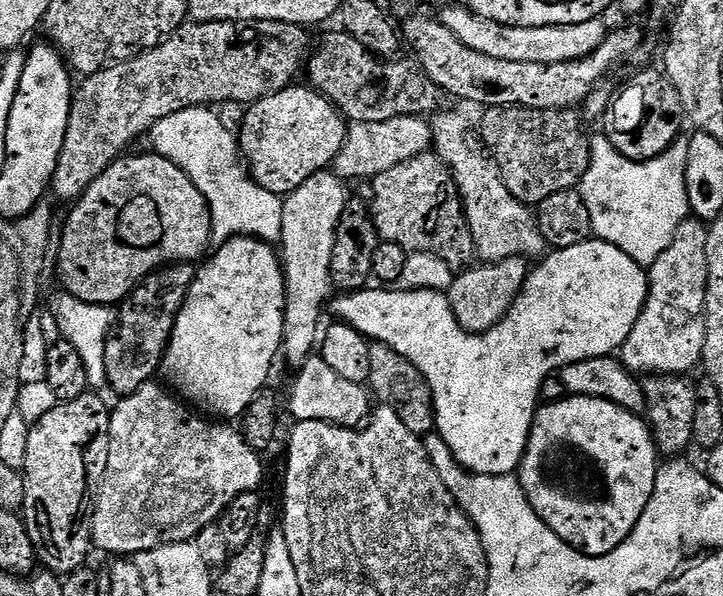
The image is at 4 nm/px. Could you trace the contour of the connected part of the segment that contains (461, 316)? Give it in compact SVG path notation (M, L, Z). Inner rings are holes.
M523 259L498 260L477 263L477 268L465 267L464 273L457 275L451 281L446 295L452 305L456 321L464 327L466 332L485 332L490 330L508 312L509 306L516 300L516 295L524 284L524 277L530 268Z

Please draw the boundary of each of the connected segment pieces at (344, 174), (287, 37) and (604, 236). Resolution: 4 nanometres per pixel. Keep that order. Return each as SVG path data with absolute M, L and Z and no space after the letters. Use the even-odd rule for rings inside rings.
M403 116L402 118L390 118L390 122L366 122L365 124L352 124L348 134L344 138L344 145L334 161L335 175L341 181L364 180L382 174L402 162L406 162L415 156L425 155L432 144L432 128L424 125L425 121L419 117Z
M219 20L218 22L185 22L172 33L168 39L163 40L158 46L153 48L145 48L139 52L134 58L129 60L121 60L119 62L109 63L107 66L101 67L99 70L93 71L91 74L85 75L84 80L79 81L78 87L75 89L72 98L72 113L68 119L66 126L66 138L62 142L62 154L58 154L58 166L52 175L50 185L51 195L56 195L60 200L75 201L83 196L84 191L94 183L104 171L111 166L115 160L121 159L122 153L128 148L140 135L151 133L152 127L155 126L162 118L170 118L170 114L178 114L187 108L203 108L205 106L216 106L212 104L241 104L247 106L255 104L257 100L261 100L264 96L269 96L275 92L281 92L283 88L289 87L293 83L292 80L296 75L301 75L302 69L305 67L306 61L310 55L310 47L308 48L308 36L303 27L299 24L283 24L282 22L270 22L269 20Z
M597 136L597 140L591 141L588 169L582 173L578 185L580 199L583 200L592 223L591 235L595 239L618 246L618 250L622 250L630 259L637 260L642 266L651 266L660 257L662 250L670 246L678 226L690 216L686 190L687 145L675 142L652 160L631 160L622 155L609 142L607 136Z

